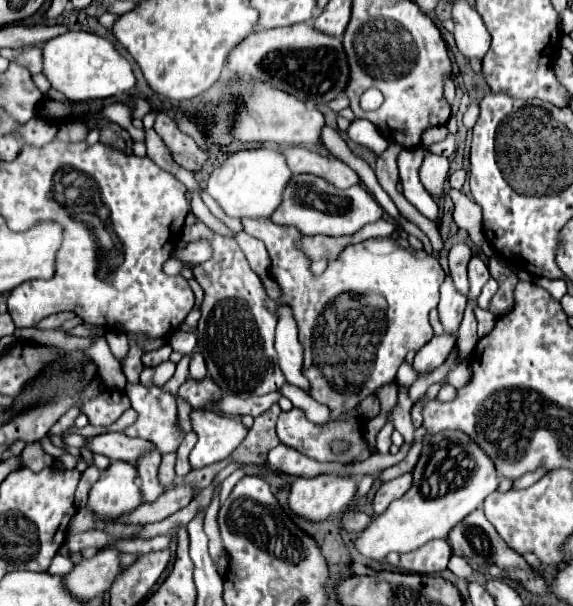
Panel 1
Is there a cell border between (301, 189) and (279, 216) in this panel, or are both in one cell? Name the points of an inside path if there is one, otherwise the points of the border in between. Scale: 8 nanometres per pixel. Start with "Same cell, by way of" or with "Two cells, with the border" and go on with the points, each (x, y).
Same cell, by way of (289, 202)

